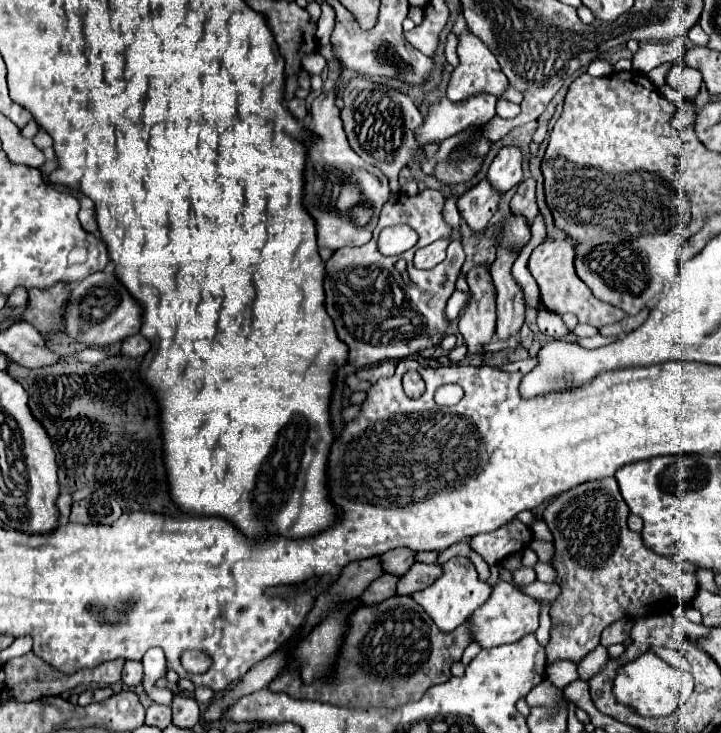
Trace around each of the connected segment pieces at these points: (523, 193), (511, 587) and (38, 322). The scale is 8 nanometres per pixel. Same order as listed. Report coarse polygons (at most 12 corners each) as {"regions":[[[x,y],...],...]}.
{"regions":[[[523,179],[511,199],[511,211],[529,223],[537,215],[535,179]],[[499,581],[471,615],[481,647],[539,627],[543,601]],[[67,287],[31,289],[23,319],[39,333],[63,329]]]}

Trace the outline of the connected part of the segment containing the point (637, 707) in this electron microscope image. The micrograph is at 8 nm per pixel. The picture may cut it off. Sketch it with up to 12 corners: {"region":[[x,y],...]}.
{"region":[[653,651],[621,665],[615,699],[641,717],[667,717],[693,677]]}

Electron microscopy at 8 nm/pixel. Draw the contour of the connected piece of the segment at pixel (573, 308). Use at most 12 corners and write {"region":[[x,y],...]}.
{"region":[[545,241],[529,271],[547,311],[597,329],[625,317],[575,273],[575,247]]}

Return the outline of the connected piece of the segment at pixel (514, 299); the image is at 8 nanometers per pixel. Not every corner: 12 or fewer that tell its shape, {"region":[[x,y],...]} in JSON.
{"region":[[505,249],[491,265],[497,289],[497,339],[523,325],[523,293],[511,277]]}

